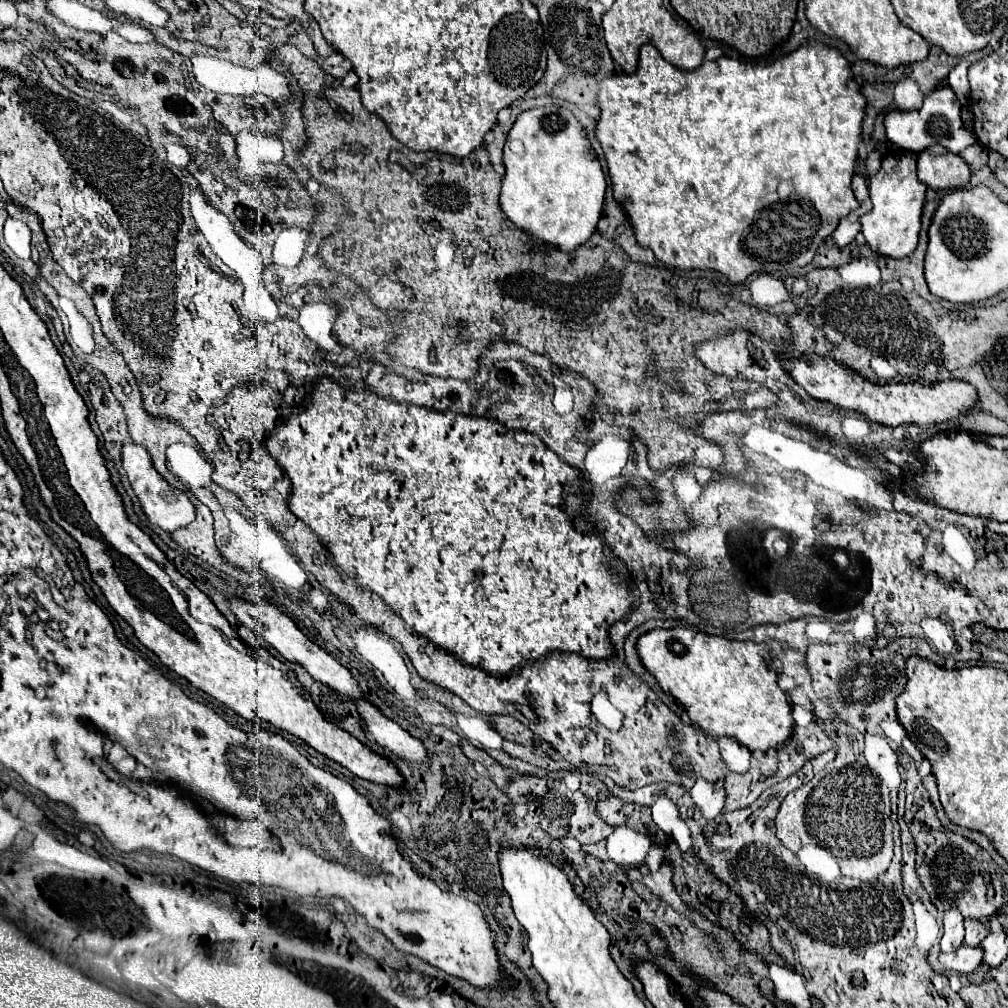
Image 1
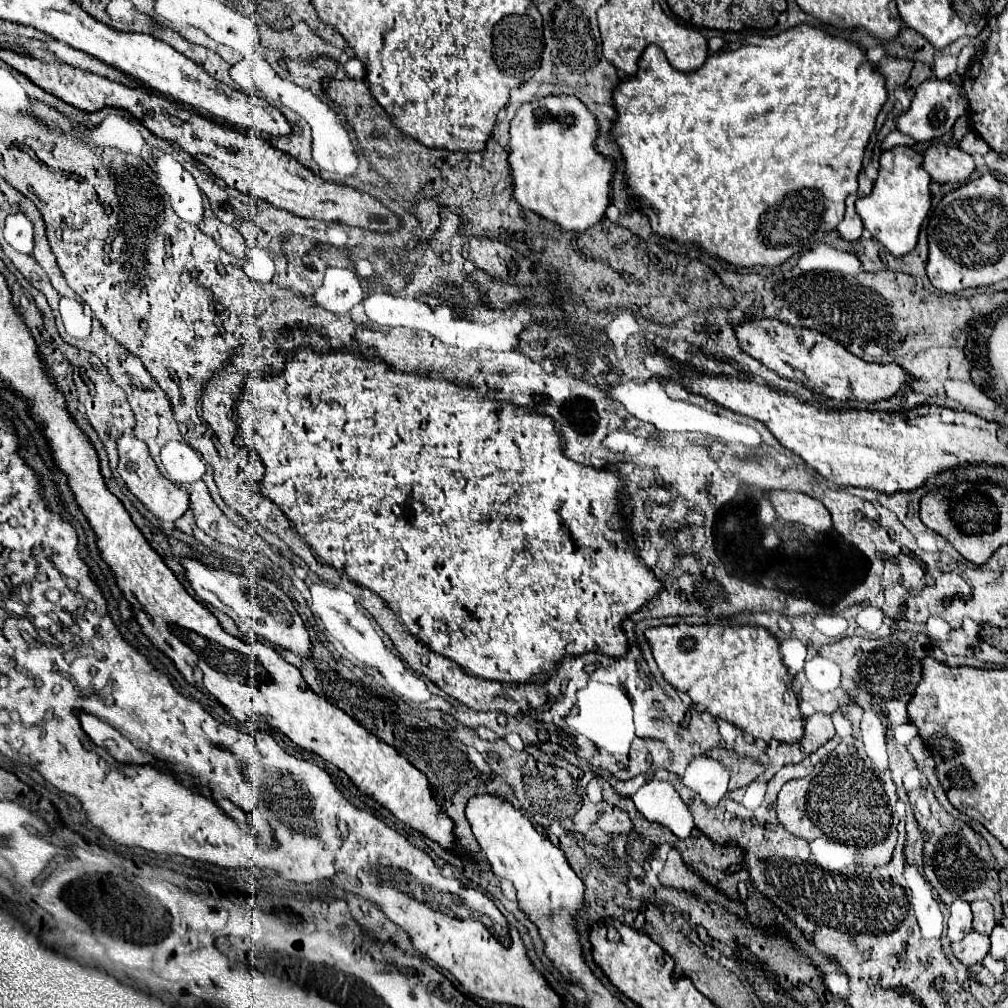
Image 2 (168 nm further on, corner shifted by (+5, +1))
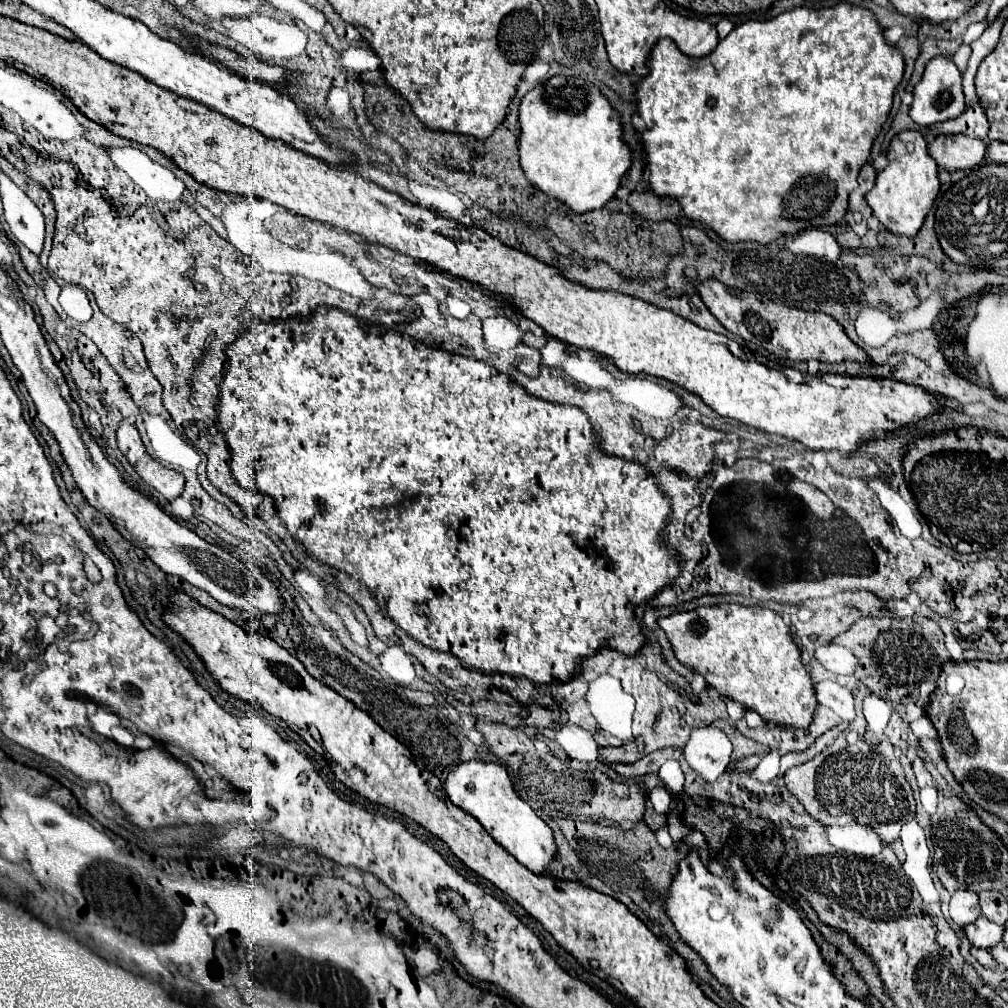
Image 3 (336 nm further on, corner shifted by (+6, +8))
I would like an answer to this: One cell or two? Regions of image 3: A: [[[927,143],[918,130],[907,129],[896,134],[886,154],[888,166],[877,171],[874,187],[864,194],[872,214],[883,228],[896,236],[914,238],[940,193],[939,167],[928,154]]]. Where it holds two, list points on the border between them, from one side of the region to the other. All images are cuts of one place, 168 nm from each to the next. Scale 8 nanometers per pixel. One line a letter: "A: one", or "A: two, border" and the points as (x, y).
A: one

